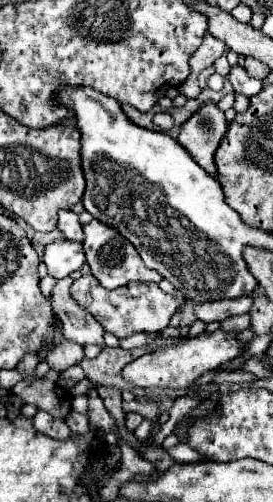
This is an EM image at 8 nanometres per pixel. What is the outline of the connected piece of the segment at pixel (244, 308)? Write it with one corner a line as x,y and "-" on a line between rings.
252,296
236,298
236,300
218,300
218,302
200,302
194,306
194,314
202,322
214,322
214,320
226,320
230,316
246,314
252,306

